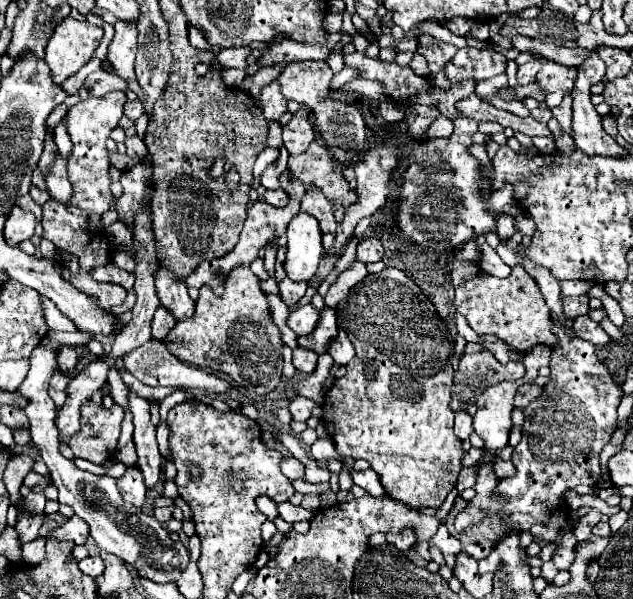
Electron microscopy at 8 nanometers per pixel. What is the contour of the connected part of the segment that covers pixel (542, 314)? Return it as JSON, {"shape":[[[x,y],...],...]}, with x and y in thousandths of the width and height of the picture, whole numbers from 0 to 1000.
{"shape":[[[736,402],[717,426],[714,432],[714,452],[711,466],[720,482],[720,519],[736,529],[739,543],[755,556],[755,559],[784,559],[796,566],[803,576],[809,576],[815,586],[831,589],[844,576],[859,573],[859,576],[878,576],[878,563],[869,553],[869,523],[866,513],[859,509],[859,496],[853,489],[853,479],[840,462],[825,446],[809,446],[809,456],[799,466],[777,462],[765,456],[755,446],[758,432],[758,416],[752,402]]]}

